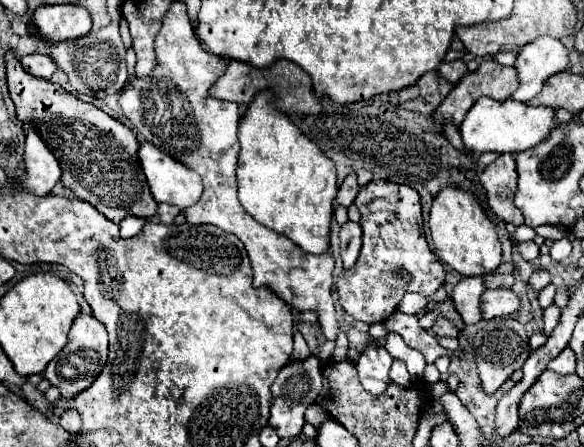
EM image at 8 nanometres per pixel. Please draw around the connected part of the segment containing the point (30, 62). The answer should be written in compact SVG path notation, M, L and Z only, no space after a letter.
M32 53L32 55L26 55L20 59L24 71L28 71L30 75L34 77L40 77L40 79L46 79L50 81L50 77L54 75L56 71L56 63L48 57L48 55L42 55L42 53Z

